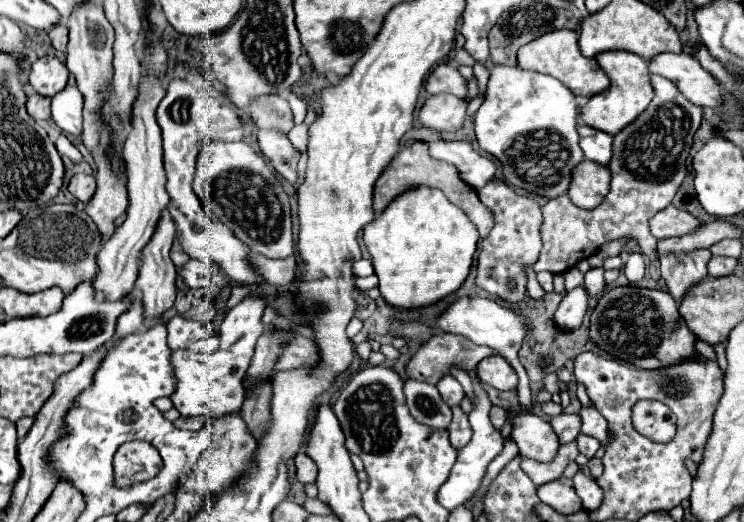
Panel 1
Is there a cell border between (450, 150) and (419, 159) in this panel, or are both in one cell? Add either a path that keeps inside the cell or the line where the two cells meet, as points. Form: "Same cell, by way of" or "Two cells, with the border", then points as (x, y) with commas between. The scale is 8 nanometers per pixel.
Two cells, with the border (428, 143), (428, 151), (433, 158), (456, 166), (461, 178), (467, 184), (476, 188), (476, 190)

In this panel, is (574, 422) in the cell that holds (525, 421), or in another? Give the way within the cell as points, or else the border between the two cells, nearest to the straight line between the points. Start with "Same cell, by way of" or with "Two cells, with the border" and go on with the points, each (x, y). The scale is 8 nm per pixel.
Two cells, with the border (549, 418), (551, 426), (554, 428), (555, 434), (558, 436), (560, 445)

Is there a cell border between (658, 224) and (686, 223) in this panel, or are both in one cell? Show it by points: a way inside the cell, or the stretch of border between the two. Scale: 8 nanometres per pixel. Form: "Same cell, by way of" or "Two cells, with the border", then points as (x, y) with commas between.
Same cell, by way of (672, 221)

